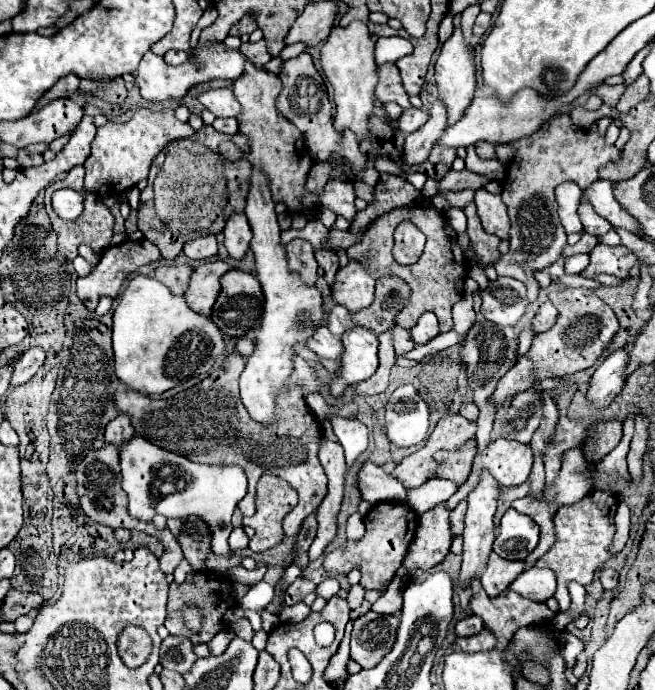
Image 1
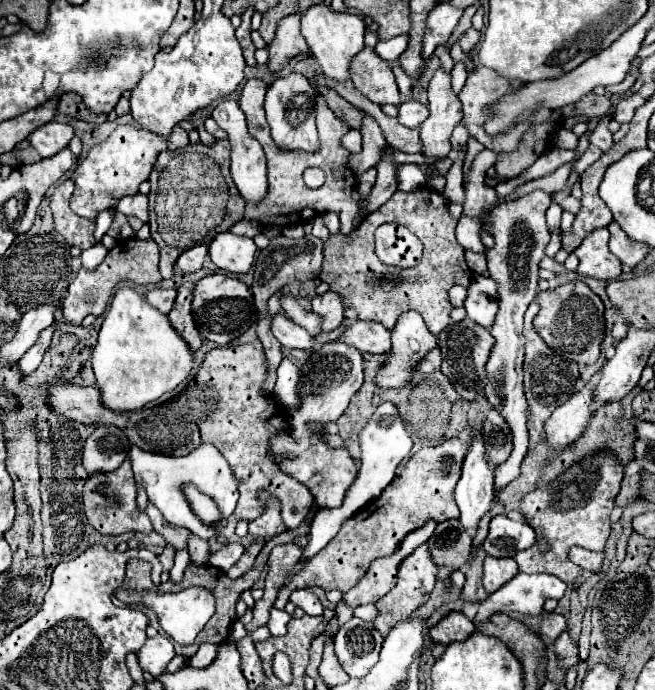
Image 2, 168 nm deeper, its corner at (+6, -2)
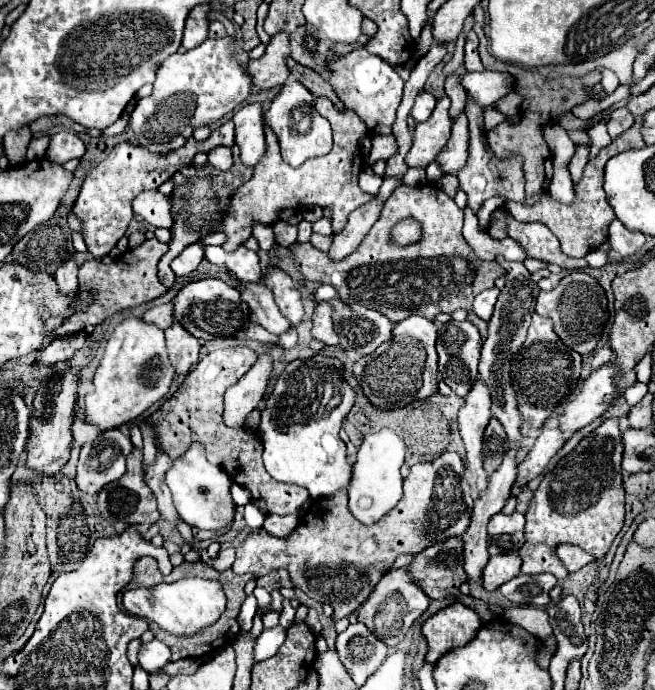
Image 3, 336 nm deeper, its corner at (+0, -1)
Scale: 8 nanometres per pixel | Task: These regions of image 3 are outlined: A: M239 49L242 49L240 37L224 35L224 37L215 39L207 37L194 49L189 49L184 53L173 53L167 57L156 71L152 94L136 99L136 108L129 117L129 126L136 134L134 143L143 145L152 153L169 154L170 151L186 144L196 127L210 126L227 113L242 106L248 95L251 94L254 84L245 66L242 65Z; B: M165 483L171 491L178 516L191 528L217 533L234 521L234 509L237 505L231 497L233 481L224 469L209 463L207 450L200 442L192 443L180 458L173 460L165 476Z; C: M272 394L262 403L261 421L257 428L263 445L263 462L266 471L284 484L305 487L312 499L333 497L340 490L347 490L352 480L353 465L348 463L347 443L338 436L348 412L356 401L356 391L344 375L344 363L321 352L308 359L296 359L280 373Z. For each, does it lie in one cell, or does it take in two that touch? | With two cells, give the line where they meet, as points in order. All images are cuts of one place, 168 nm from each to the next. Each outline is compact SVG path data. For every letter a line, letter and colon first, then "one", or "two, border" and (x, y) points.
A: one
B: one
C: one

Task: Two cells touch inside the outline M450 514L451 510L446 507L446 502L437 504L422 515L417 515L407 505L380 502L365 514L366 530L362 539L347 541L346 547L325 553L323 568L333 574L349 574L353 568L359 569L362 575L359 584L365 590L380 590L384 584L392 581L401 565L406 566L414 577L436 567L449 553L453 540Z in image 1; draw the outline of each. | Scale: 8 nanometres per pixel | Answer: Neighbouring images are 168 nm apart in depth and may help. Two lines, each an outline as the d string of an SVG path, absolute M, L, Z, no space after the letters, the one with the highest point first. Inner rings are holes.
M393 502L373 505L364 517L366 530L362 539L356 542L347 541L346 547L325 553L323 568L333 574L349 574L353 568L357 568L362 575L359 584L365 590L380 590L384 584L392 581L396 570L402 565L409 544L416 534L417 523L419 523L419 515L407 505Z
M441 502L419 515L416 534L402 561L412 577L436 567L449 553L453 540L450 514L446 502Z

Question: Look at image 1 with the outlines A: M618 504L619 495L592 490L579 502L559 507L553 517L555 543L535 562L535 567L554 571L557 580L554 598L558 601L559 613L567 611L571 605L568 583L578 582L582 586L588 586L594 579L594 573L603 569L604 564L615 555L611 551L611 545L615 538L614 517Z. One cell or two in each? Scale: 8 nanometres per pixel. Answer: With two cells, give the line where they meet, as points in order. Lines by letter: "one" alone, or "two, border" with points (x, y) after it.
A: one

